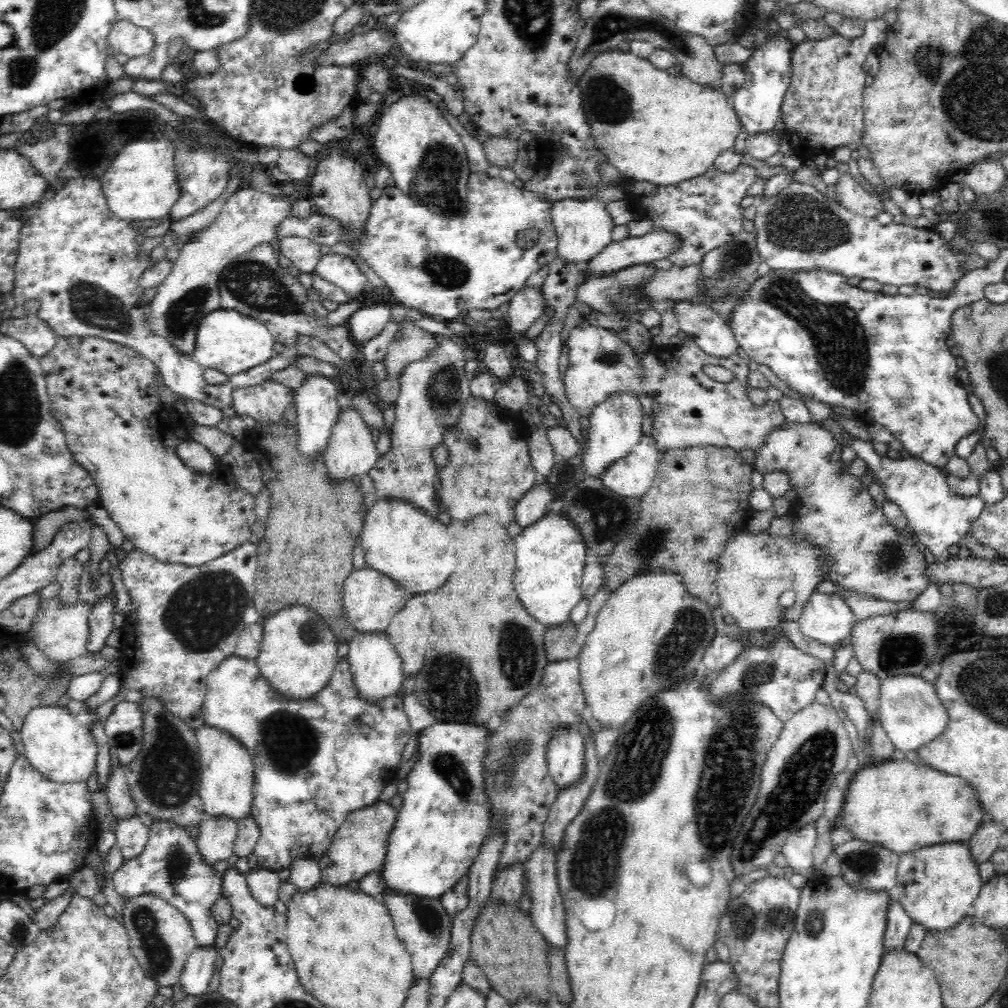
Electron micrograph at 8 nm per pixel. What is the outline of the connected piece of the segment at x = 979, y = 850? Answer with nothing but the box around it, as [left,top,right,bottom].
[966,820,1004,865]

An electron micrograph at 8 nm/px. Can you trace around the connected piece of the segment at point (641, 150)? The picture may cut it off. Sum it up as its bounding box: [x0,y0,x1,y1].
[578,48,741,185]

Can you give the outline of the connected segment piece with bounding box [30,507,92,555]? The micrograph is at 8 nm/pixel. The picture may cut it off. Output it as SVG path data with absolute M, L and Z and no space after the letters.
M61 507L59 511L48 512L47 515L40 516L38 520L33 521L34 534L32 534L30 555L36 555L51 546L55 536L66 524L82 520L92 520L86 508Z

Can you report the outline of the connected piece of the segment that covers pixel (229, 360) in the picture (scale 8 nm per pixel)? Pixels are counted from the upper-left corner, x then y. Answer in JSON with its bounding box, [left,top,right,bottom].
[192,308,275,378]

